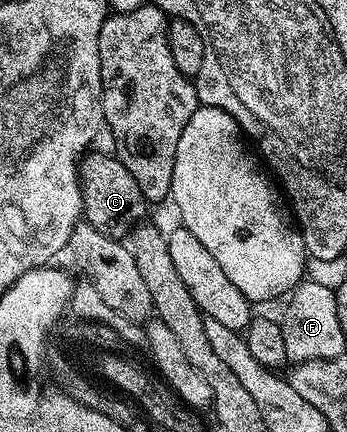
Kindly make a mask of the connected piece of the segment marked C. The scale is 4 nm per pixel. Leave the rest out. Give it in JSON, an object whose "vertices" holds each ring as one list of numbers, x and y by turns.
{"vertices":[[90,151,81,158,78,182,82,185,82,215,85,224,96,227,109,237,129,238,148,209,148,203,140,191,140,183,132,179,132,171,116,155]]}

